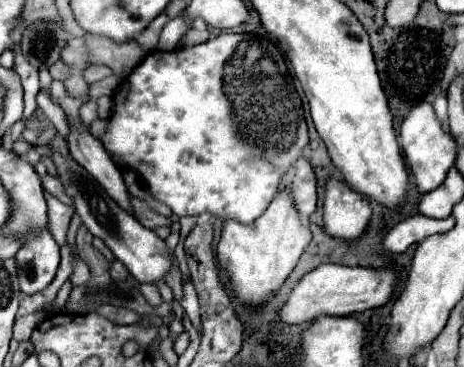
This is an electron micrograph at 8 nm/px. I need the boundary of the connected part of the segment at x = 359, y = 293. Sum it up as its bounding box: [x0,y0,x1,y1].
[279,263,399,325]

